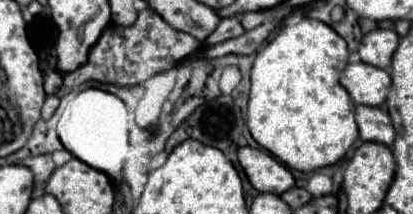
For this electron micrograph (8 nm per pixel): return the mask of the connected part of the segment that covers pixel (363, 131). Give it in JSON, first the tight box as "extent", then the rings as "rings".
{"extent":[355,105,395,147],"rings":[[[357,105],[355,107],[355,121],[359,127],[361,141],[375,141],[375,143],[383,143],[387,147],[393,145],[395,129],[393,129],[389,113],[385,113],[383,109]]]}

